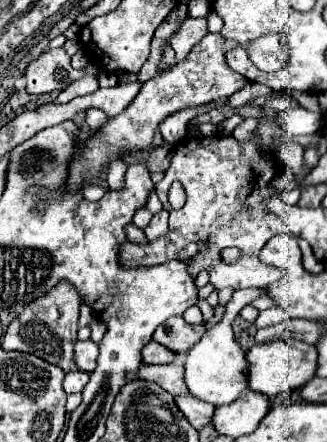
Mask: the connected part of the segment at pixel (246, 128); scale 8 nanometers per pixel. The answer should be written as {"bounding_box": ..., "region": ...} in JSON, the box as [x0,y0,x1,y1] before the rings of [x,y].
{"bounding_box":[233,118,258,142],"region":[[[244,118],[233,132],[234,138],[238,138],[239,142],[245,142],[248,138],[254,136],[254,130],[258,126],[258,120],[254,118]]]}

